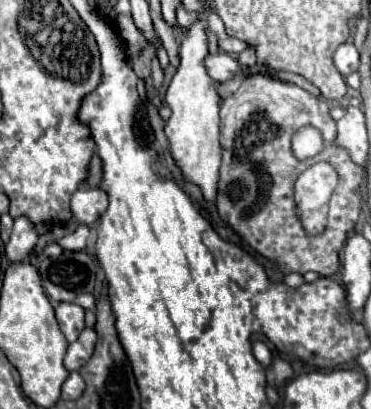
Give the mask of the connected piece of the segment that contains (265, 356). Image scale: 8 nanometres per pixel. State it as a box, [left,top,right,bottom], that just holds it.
[253,341,273,367]

